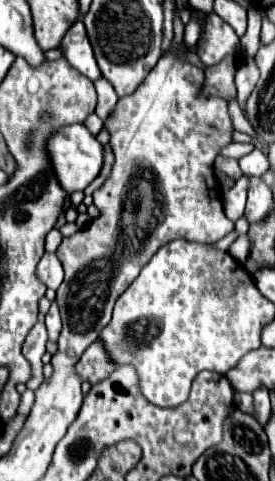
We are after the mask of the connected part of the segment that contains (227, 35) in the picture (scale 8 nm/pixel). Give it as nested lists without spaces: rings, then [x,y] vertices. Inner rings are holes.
[[[208,16],[208,26],[197,44],[196,53],[206,66],[216,66],[226,56],[242,54],[240,38],[222,18]]]

